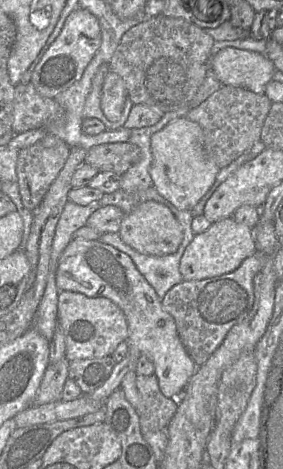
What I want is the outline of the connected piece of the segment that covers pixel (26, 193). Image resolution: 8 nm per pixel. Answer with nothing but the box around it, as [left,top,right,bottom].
[17,141,71,212]

